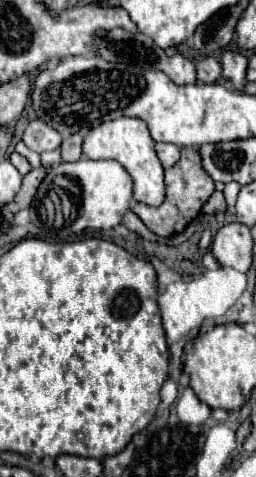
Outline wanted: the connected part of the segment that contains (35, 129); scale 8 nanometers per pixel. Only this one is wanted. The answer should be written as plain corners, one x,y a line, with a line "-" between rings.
33,120
29,122
25,134
23,134
23,142
35,150
35,152
45,152
45,150
57,150
61,146
61,134
53,128
49,128
44,120

